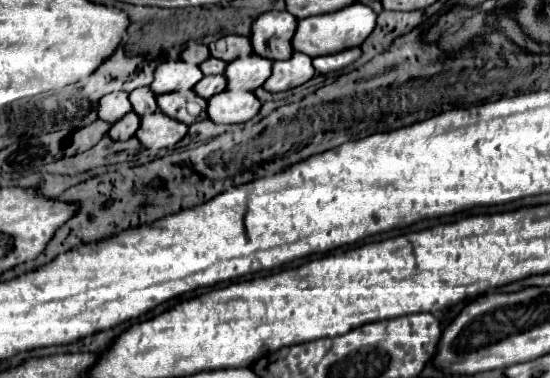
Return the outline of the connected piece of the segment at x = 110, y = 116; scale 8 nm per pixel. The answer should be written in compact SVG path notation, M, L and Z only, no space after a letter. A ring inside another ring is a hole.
M116 92L116 94L108 94L100 100L98 106L98 118L114 124L118 122L124 114L132 112L132 106L128 102L128 94L126 92Z

